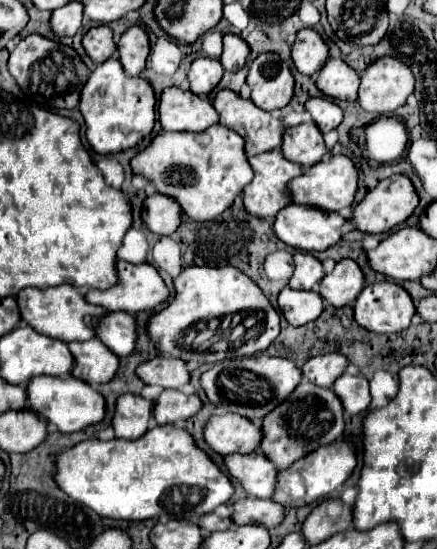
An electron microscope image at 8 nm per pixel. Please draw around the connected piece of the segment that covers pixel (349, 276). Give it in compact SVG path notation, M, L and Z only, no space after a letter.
M343 259L319 283L319 295L331 307L351 305L363 289L363 273L353 259Z

